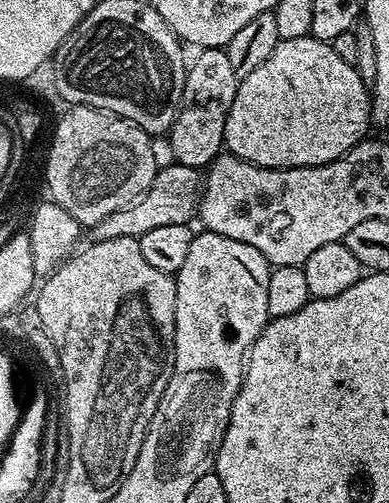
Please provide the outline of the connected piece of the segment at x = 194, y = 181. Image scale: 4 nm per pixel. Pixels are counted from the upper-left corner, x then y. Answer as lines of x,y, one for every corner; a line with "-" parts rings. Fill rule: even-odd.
173,164
159,169
158,174
152,179
148,191
137,201
128,203
112,215
100,219
96,224
89,226
90,241
103,241
104,239
124,239
125,237
143,237
155,227
168,227
171,223
184,225
195,216
198,199
200,196
199,170
187,165

